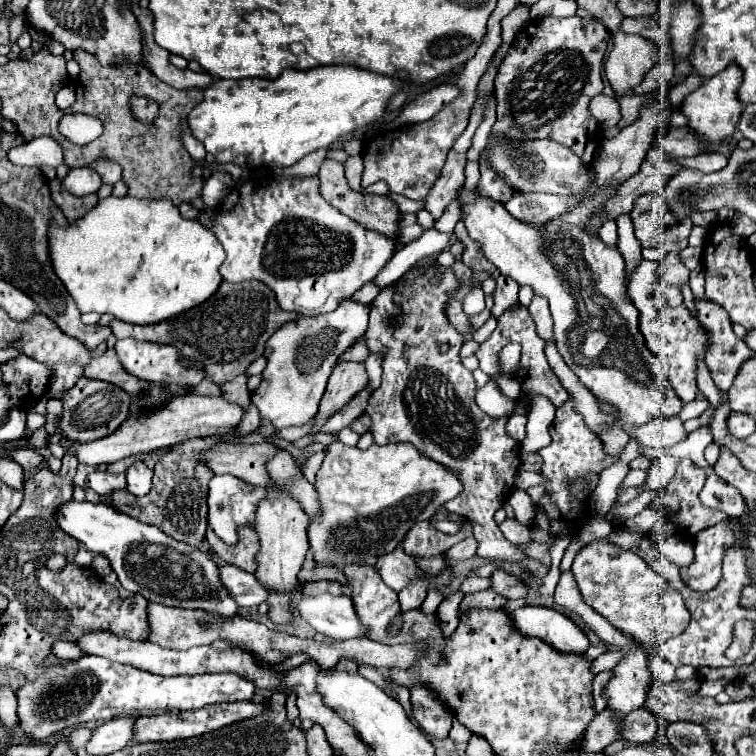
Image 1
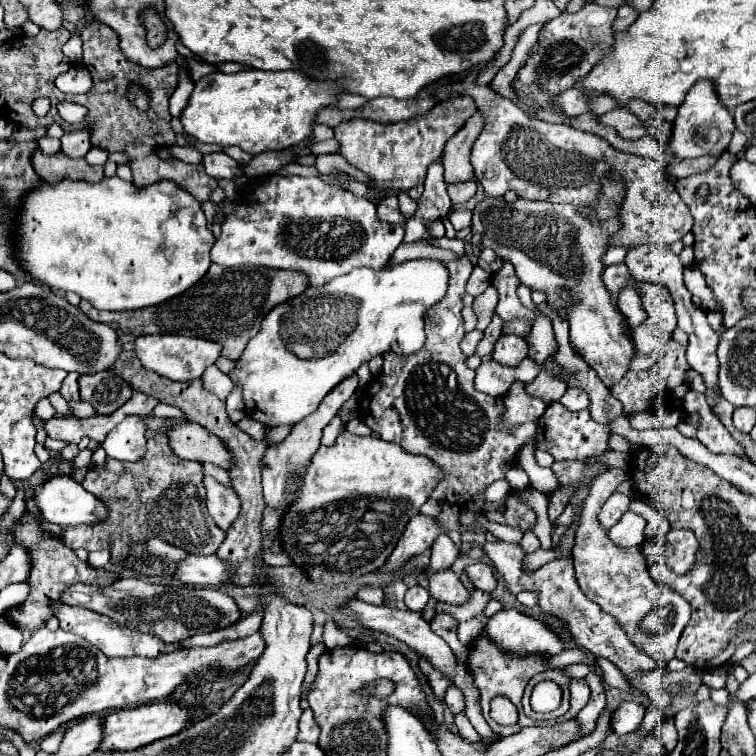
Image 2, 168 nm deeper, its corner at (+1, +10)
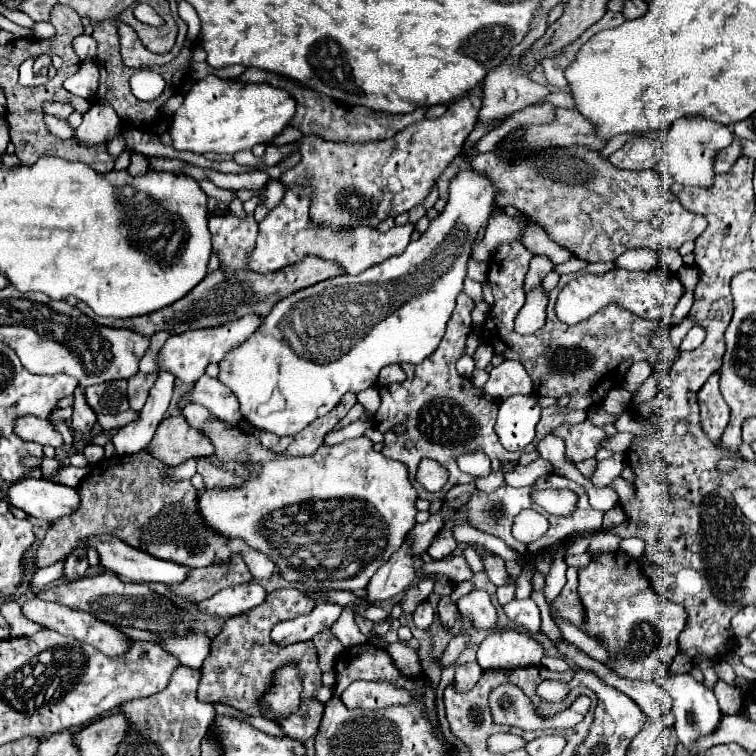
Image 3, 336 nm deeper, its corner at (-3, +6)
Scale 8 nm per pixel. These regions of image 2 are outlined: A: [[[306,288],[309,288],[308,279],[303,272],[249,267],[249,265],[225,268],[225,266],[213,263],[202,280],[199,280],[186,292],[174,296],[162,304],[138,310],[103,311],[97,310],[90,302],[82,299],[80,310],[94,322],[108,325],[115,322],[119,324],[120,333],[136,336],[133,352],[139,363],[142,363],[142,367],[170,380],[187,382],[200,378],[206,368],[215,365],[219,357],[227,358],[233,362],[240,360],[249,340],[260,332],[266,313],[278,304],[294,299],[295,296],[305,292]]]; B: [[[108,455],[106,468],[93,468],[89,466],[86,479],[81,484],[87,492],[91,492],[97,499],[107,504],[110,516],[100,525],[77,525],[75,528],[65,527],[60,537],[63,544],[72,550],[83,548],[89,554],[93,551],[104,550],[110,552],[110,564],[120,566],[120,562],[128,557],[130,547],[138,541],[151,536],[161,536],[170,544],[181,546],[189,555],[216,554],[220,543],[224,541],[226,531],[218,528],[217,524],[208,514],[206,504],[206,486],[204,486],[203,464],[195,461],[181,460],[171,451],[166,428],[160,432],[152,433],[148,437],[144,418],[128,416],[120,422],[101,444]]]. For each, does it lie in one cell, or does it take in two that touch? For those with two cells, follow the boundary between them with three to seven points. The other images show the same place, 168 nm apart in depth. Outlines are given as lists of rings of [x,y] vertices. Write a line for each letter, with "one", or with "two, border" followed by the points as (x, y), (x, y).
A: two, border (136, 337), (153, 333), (200, 337), (216, 341), (220, 345), (221, 356)
B: two, border (147, 436), (146, 451), (141, 459), (122, 461), (112, 457), (108, 458)

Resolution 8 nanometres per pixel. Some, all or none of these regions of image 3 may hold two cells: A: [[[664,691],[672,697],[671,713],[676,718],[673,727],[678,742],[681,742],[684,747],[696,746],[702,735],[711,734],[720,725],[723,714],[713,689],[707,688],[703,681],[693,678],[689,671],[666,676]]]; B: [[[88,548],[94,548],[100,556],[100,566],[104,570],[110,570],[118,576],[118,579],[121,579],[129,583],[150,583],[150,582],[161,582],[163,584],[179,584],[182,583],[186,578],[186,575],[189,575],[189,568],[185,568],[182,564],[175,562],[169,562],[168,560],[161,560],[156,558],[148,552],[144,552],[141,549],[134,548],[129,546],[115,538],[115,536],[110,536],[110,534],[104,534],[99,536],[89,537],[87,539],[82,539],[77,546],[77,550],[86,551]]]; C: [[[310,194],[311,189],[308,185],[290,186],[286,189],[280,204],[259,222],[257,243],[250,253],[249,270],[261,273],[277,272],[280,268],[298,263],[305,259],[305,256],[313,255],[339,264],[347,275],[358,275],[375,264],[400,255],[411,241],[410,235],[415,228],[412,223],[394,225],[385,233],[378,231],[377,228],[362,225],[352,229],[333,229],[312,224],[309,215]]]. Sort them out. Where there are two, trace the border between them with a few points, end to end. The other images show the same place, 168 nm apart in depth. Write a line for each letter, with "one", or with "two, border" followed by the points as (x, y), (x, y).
A: one
B: one
C: one

